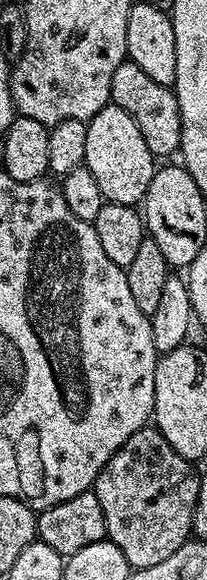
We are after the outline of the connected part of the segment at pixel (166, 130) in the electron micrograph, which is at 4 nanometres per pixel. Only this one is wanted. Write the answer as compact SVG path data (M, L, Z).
M126 59L114 71L114 79L110 79L110 91L111 104L122 107L122 111L126 111L126 115L138 123L138 131L142 131L142 139L146 139L146 147L150 147L153 157L168 159L171 153L179 150L182 119L178 111L178 99L169 86L150 79L150 75L146 75L138 63Z

